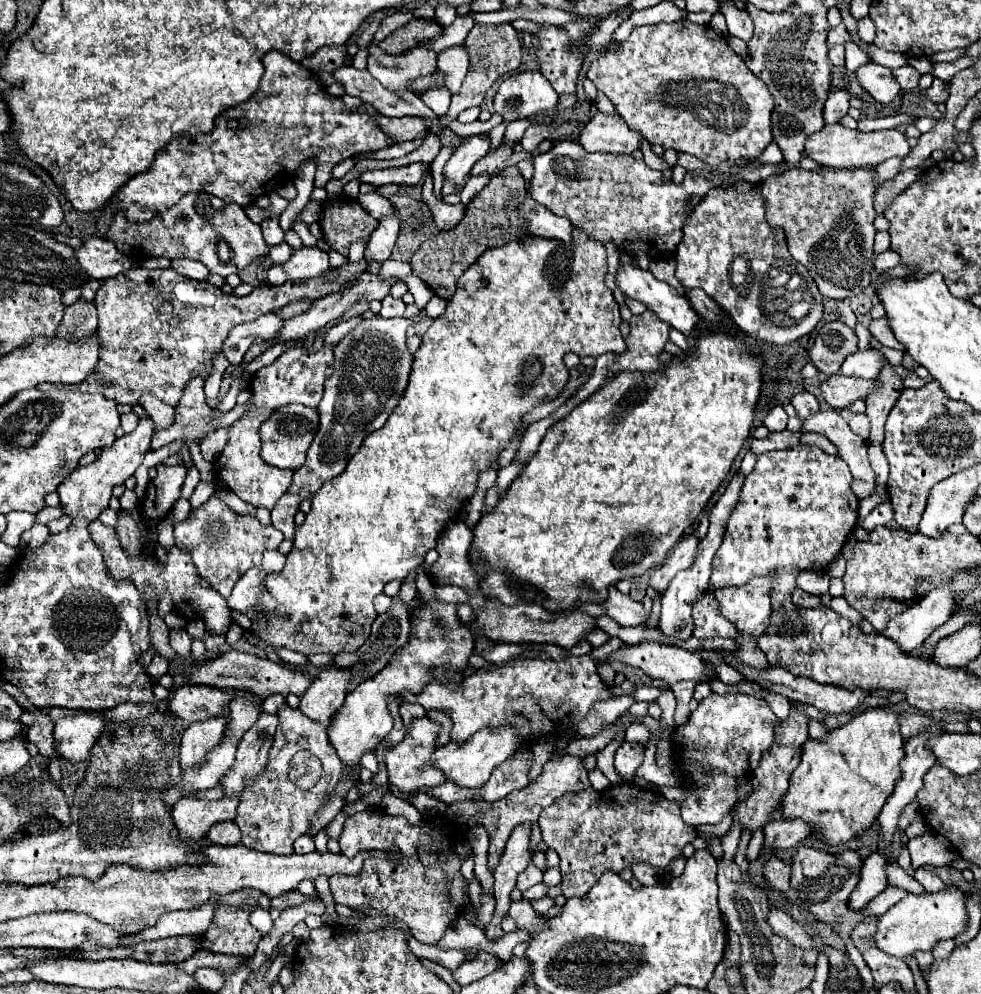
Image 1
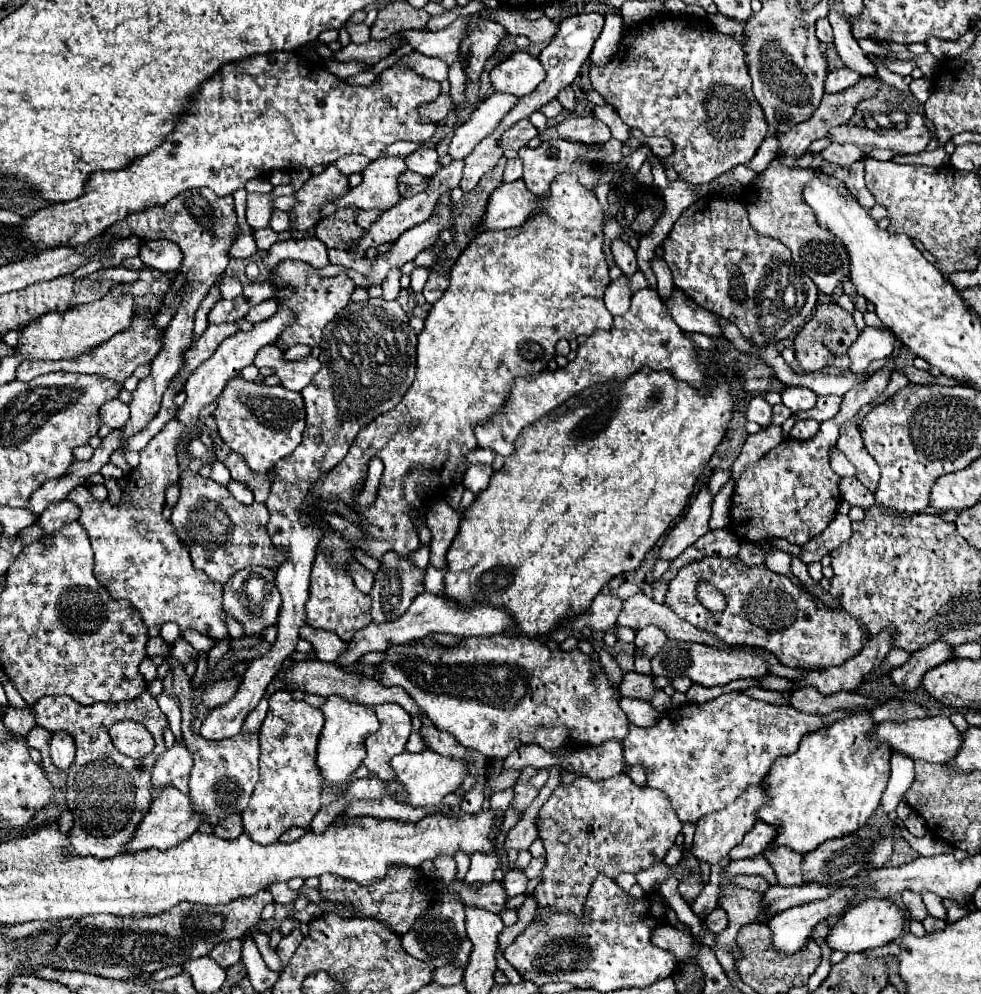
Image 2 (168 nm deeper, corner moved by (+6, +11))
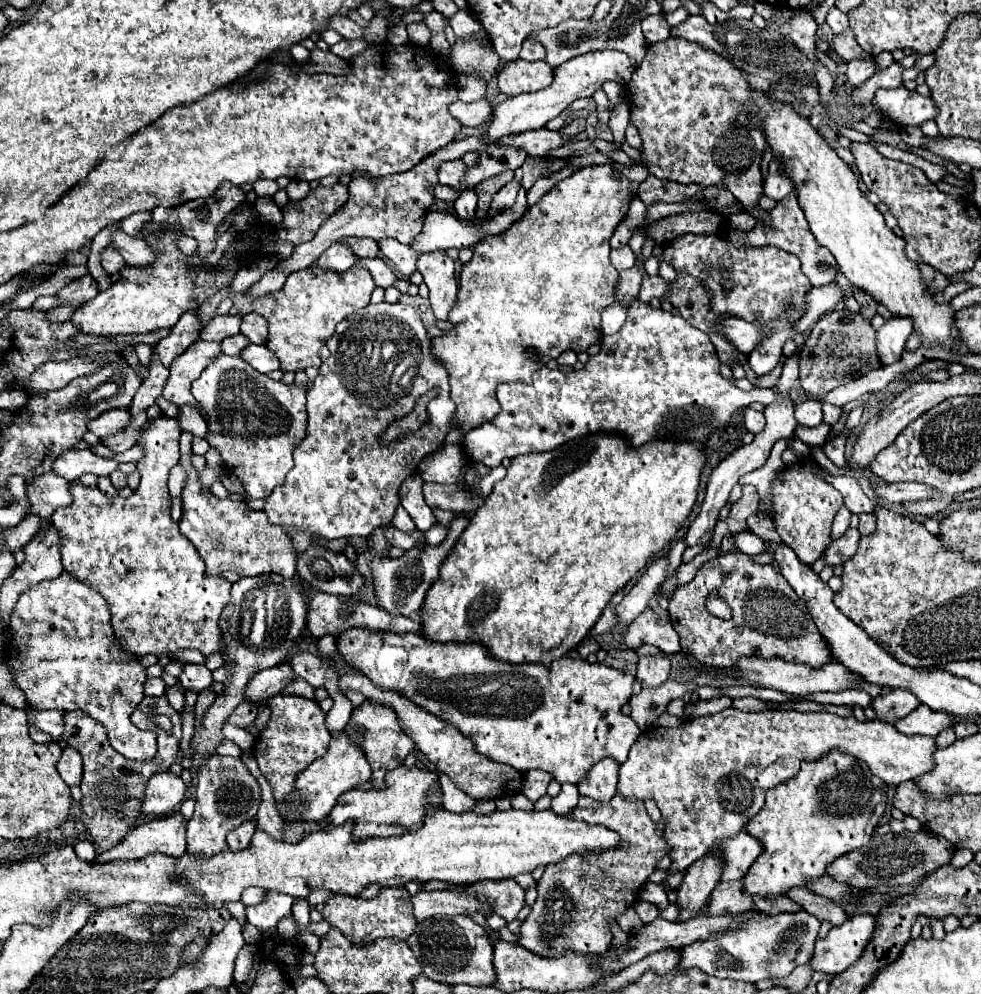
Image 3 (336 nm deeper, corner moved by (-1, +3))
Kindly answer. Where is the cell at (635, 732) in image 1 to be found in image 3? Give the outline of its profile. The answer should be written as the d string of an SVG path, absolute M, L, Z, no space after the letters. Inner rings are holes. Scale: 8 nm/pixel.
M729 707L721 713L715 713L715 715L703 715L703 717L695 717L695 719L683 719L679 727L675 729L667 729L667 727L655 727L655 729L649 729L649 731L643 731L637 741L633 743L631 751L629 751L629 757L627 761L621 765L619 769L619 791L621 795L629 797L629 799L655 799L657 807L661 809L661 815L667 823L667 831L665 831L665 837L667 837L667 843L671 845L671 853L669 857L673 859L673 865L667 869L667 875L671 875L673 871L683 871L687 869L693 861L697 861L699 857L703 857L707 853L707 849L715 843L715 841L723 841L723 839L729 839L733 835L737 835L741 829L745 829L745 825L759 813L759 809L763 807L765 803L765 791L767 789L773 789L775 785L787 781L789 777L797 775L799 771L799 763L805 761L805 759L819 759L821 755L829 753L831 749L839 749L839 751L845 751L845 753L851 753L853 757L865 761L869 765L869 769L873 771L873 775L881 777L887 785L899 785L903 781L909 781L909 779L915 779L923 773L929 773L933 767L935 767L935 751L937 751L937 743L935 743L935 737L925 737L925 735L905 735L901 731L897 731L891 723L887 721L879 721L879 719L873 719L873 721L863 721L859 723L855 717L839 717L839 715L831 715L831 713L799 713L799 711L761 711L761 713L745 713L741 709L735 709L735 707Z

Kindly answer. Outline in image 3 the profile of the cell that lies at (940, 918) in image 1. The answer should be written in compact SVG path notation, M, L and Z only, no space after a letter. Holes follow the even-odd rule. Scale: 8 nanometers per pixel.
M857 913L849 917L843 925L833 927L825 939L817 939L811 967L815 971L825 971L837 975L853 965L873 939L877 929L877 915Z

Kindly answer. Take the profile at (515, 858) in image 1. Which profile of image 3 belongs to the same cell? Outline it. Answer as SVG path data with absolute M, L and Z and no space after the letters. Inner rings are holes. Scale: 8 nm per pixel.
M531 769L525 773L525 781L521 785L521 793L529 799L529 801L537 801L547 793L547 785L549 785L551 777L549 773L541 771L541 769Z

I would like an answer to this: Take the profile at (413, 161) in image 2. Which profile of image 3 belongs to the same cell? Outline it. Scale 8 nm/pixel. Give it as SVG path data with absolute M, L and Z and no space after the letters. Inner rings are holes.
M445 161L443 165L439 165L437 169L437 177L439 177L439 183L441 185L451 185L451 187L457 187L461 177L465 173L465 165L461 161Z

